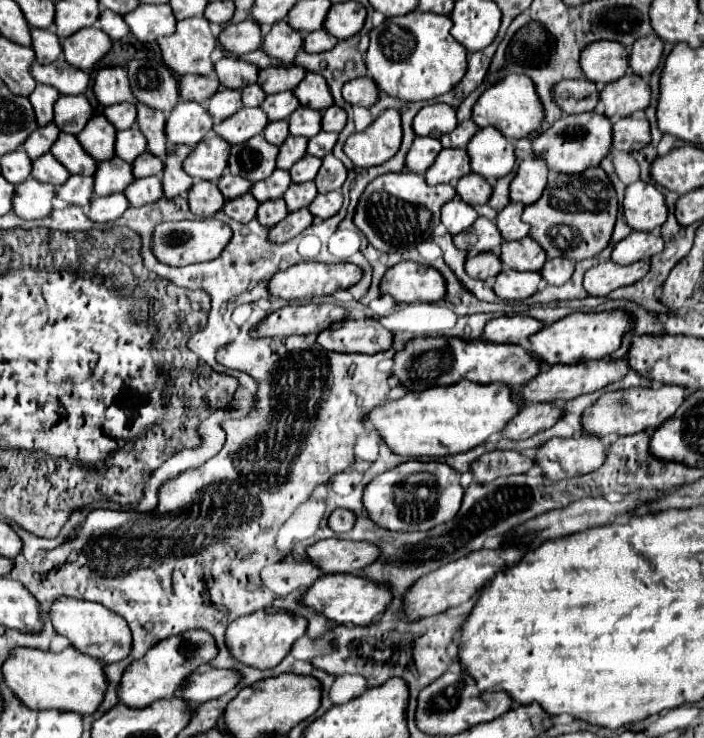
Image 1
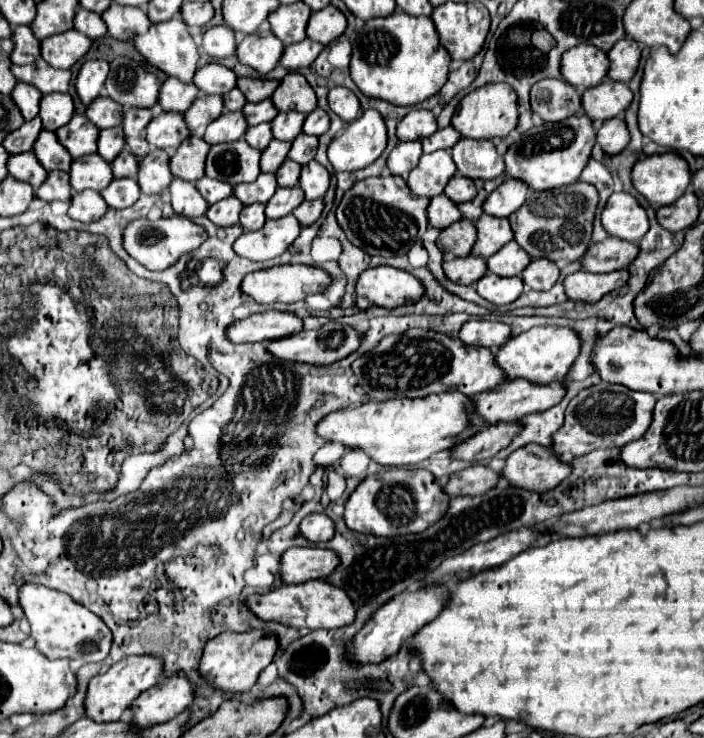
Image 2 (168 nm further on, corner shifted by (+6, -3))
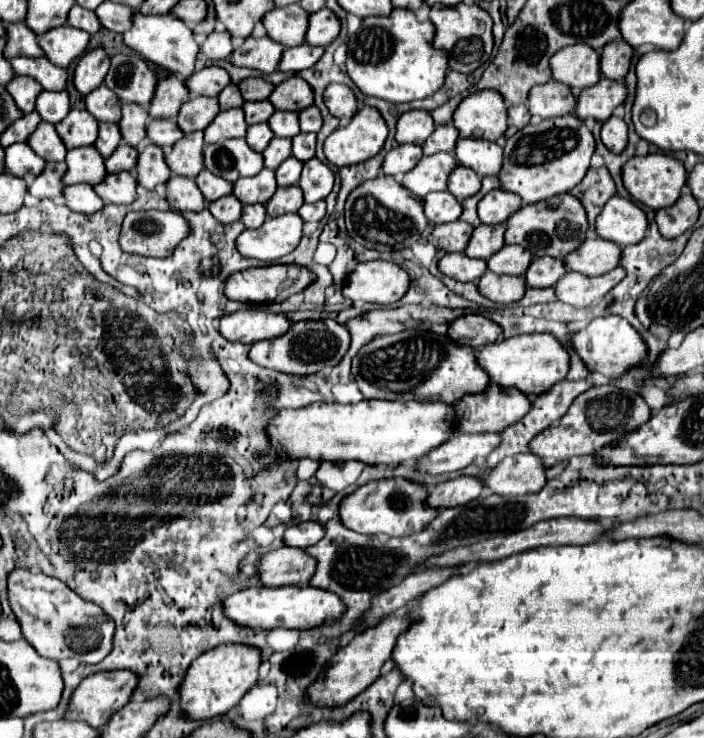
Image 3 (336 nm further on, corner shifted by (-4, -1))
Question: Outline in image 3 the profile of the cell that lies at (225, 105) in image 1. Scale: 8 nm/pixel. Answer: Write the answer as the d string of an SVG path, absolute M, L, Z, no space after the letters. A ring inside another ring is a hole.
M194 96L190 98L180 114L178 114L178 126L184 132L194 132L194 130L206 130L206 126L218 116L220 106L216 98L208 96Z

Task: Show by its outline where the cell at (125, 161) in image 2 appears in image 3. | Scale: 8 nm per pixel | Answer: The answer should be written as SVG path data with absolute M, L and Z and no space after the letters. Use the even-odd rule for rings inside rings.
M122 142L116 152L106 160L106 170L110 174L114 172L122 172L122 170L134 170L134 162L138 162L138 150L132 146L126 146L126 142Z

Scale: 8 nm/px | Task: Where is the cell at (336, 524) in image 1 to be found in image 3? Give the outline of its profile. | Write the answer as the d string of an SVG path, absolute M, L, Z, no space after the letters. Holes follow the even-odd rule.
M306 520L288 526L288 530L284 532L284 542L286 546L294 546L294 548L308 548L314 542L320 542L322 534L326 534L326 530L322 530L320 522Z

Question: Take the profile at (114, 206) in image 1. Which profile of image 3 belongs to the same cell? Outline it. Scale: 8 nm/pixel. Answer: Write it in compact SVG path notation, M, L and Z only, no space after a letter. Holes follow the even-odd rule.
M86 184L66 186L64 196L66 196L68 208L74 212L80 212L80 214L94 214L94 212L102 210L102 206L104 206L102 198L98 198L94 194L94 188L86 186Z

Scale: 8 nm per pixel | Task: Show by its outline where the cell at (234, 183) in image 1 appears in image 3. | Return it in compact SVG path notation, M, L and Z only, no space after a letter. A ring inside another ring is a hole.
M202 170L198 176L196 176L196 184L200 188L200 192L204 194L204 198L208 202L214 202L222 196L228 196L232 194L232 184L226 182L224 178L218 178L216 174L210 174L208 170Z

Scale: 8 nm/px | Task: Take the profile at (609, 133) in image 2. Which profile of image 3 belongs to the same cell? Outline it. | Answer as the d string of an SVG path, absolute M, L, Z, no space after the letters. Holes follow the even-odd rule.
M612 116L602 124L602 142L608 150L614 150L616 154L626 148L628 142L628 126L622 118Z

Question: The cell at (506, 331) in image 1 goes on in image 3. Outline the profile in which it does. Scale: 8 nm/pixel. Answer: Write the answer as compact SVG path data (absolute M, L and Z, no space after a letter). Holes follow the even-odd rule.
M464 314L450 322L450 338L462 346L482 348L502 336L502 328L482 314Z

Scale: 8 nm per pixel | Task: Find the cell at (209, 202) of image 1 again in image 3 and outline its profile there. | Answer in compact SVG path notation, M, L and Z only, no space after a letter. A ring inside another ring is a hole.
M174 174L166 186L168 186L168 202L180 212L184 210L198 212L208 206L208 202L202 200L202 192L198 190L196 180L192 178L182 178Z

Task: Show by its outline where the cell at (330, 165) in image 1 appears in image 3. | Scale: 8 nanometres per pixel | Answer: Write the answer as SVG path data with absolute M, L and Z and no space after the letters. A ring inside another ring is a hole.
M312 158L304 162L304 170L298 186L302 188L306 202L324 200L332 192L334 172L326 164L322 164L318 158Z

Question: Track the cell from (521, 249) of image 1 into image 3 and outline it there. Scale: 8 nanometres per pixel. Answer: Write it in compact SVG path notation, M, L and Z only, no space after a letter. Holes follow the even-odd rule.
M504 246L500 252L496 252L490 260L488 260L488 270L496 272L496 274L516 274L516 276L524 276L528 266L532 262L532 254L530 250L522 248L522 246Z

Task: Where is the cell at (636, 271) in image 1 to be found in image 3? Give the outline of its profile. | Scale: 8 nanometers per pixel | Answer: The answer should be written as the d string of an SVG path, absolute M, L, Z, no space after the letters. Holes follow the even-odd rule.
M616 268L596 278L590 278L578 272L568 272L556 282L554 290L560 302L566 302L576 308L584 308L600 300L604 294L608 294L618 282L622 282L622 278L626 278L626 270L622 268Z

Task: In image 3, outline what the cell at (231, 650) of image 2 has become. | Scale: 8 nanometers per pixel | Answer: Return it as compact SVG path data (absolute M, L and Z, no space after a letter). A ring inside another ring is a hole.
M222 644L196 658L182 682L182 708L192 720L206 720L226 714L236 706L244 694L258 682L258 668L262 664L262 652L256 646L246 644Z

